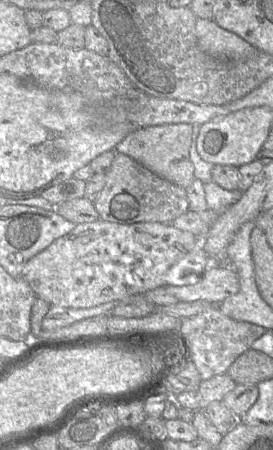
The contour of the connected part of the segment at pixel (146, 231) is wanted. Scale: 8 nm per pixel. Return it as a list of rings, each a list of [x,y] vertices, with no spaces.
[[[99,219],[78,224],[71,232],[54,240],[46,249],[26,263],[22,278],[37,297],[50,305],[65,308],[91,308],[133,295],[144,294],[161,286],[195,284],[202,279],[210,265],[211,260],[204,251],[201,241],[192,233],[177,229],[170,223],[118,224]]]

